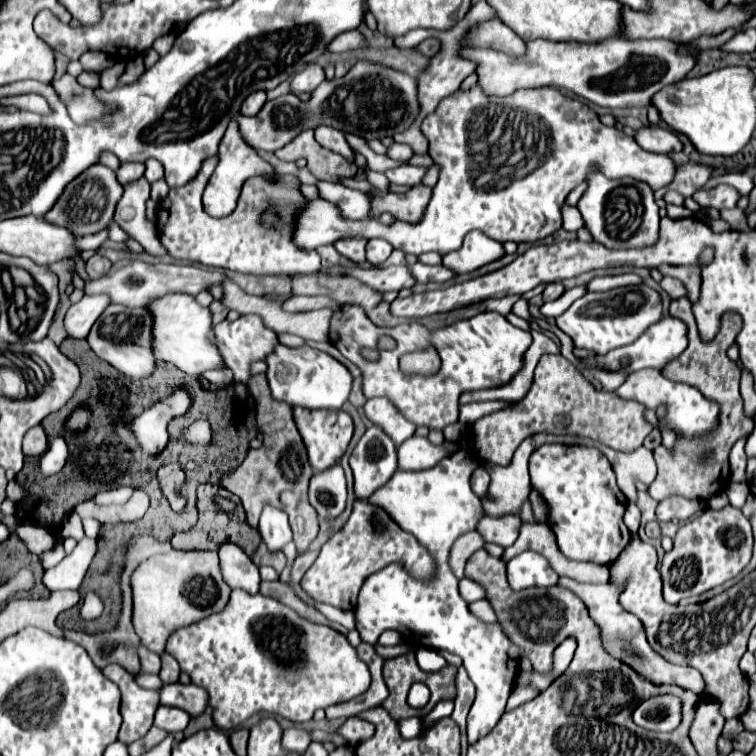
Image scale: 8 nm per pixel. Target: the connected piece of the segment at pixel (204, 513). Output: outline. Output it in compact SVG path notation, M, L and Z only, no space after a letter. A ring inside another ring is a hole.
M202 485L198 489L198 523L186 531L186 533L176 533L170 543L174 549L184 549L184 551L192 551L192 549L212 549L216 551L224 541L228 541L226 531L222 521L228 521L226 513L222 513L216 503L214 497L220 493L218 485Z

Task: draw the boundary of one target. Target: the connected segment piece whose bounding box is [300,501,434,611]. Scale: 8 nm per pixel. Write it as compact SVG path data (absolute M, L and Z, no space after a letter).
M354 501L350 519L322 545L320 557L306 571L300 585L312 599L350 611L356 607L356 597L366 577L394 561L402 561L414 577L428 577L434 569L432 557L416 541L416 537L402 531L382 509L370 505L368 501Z

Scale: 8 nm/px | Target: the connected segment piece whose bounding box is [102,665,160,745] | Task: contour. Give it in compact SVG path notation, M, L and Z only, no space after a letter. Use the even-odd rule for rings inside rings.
M108 665L102 673L112 683L116 683L122 693L120 713L124 717L124 723L120 727L118 741L128 745L136 739L142 739L150 731L154 713L160 705L158 691L146 691L140 685L136 685L134 675L120 665Z

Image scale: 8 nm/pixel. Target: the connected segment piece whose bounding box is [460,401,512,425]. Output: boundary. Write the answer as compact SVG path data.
M490 401L490 403L468 403L468 405L462 405L460 407L460 423L472 425L480 417L484 417L488 413L494 413L494 411L500 411L500 409L508 407L508 405L512 405L512 403L508 403L508 401Z

